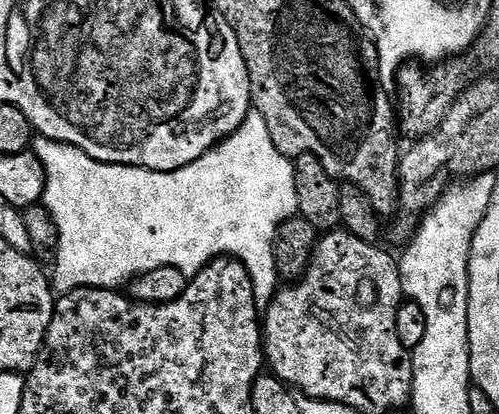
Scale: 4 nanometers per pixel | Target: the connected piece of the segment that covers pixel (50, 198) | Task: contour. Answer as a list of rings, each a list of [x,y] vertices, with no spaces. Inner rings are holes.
[[[251,110],[247,118],[240,126],[222,140],[217,147],[207,154],[203,154],[195,162],[183,166],[174,172],[152,172],[146,168],[135,168],[132,164],[102,164],[100,160],[92,160],[81,148],[74,144],[65,144],[37,134],[33,137],[31,151],[37,156],[39,162],[45,168],[46,186],[43,203],[45,209],[49,211],[55,226],[57,227],[57,273],[52,273],[51,287],[54,293],[64,294],[74,292],[77,288],[108,288],[110,290],[120,289],[120,284],[128,285],[137,277],[147,274],[149,271],[159,270],[160,267],[174,267],[188,278],[196,277],[204,273],[205,267],[219,256],[232,256],[234,260],[243,262],[243,266],[249,271],[249,277],[255,290],[255,298],[258,305],[268,306],[273,301],[273,297],[279,291],[279,277],[275,266],[275,254],[273,253],[273,243],[277,237],[279,226],[287,222],[293,216],[298,215],[295,192],[295,174],[293,173],[294,161],[288,156],[284,156],[271,142],[271,130],[267,130],[267,122],[263,122],[263,114],[256,110]]]

